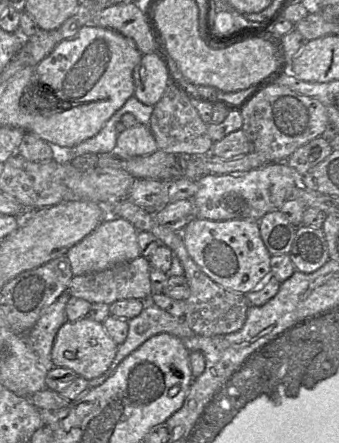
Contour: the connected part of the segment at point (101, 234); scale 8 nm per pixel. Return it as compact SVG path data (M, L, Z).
M107 217L88 236L67 251L72 274L80 276L98 272L137 258L140 256L137 234L138 230L127 220Z

